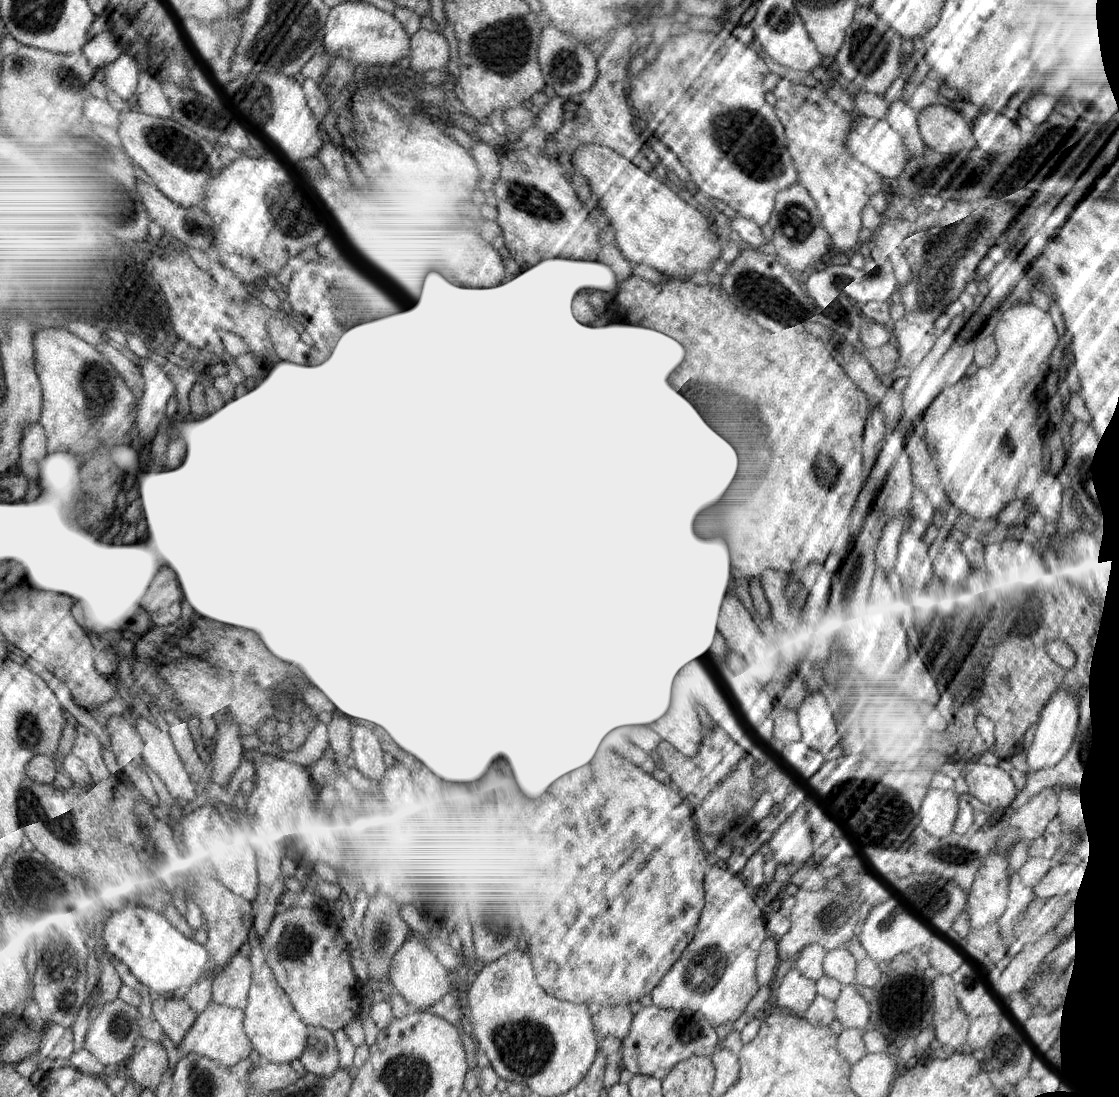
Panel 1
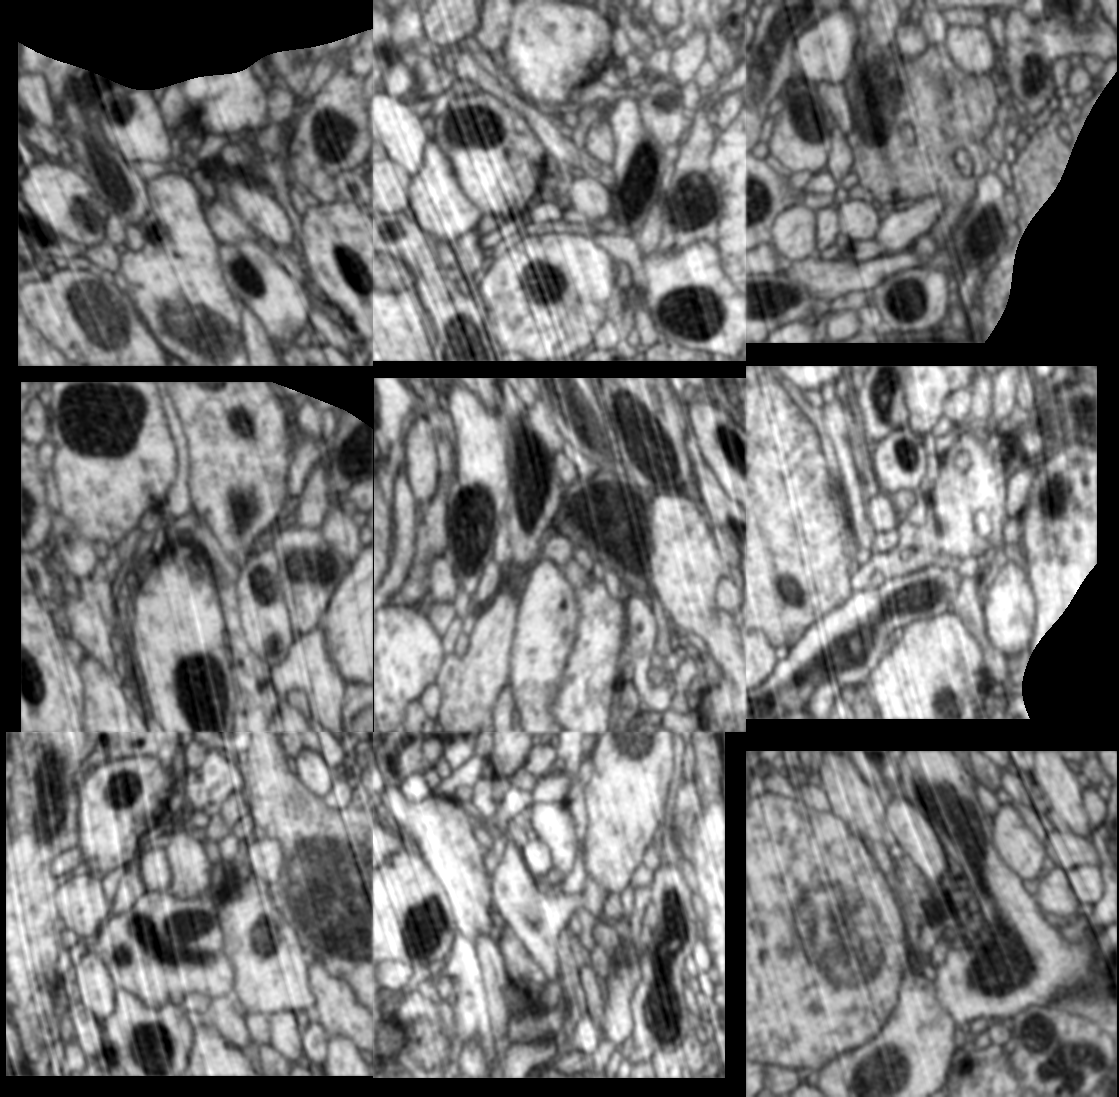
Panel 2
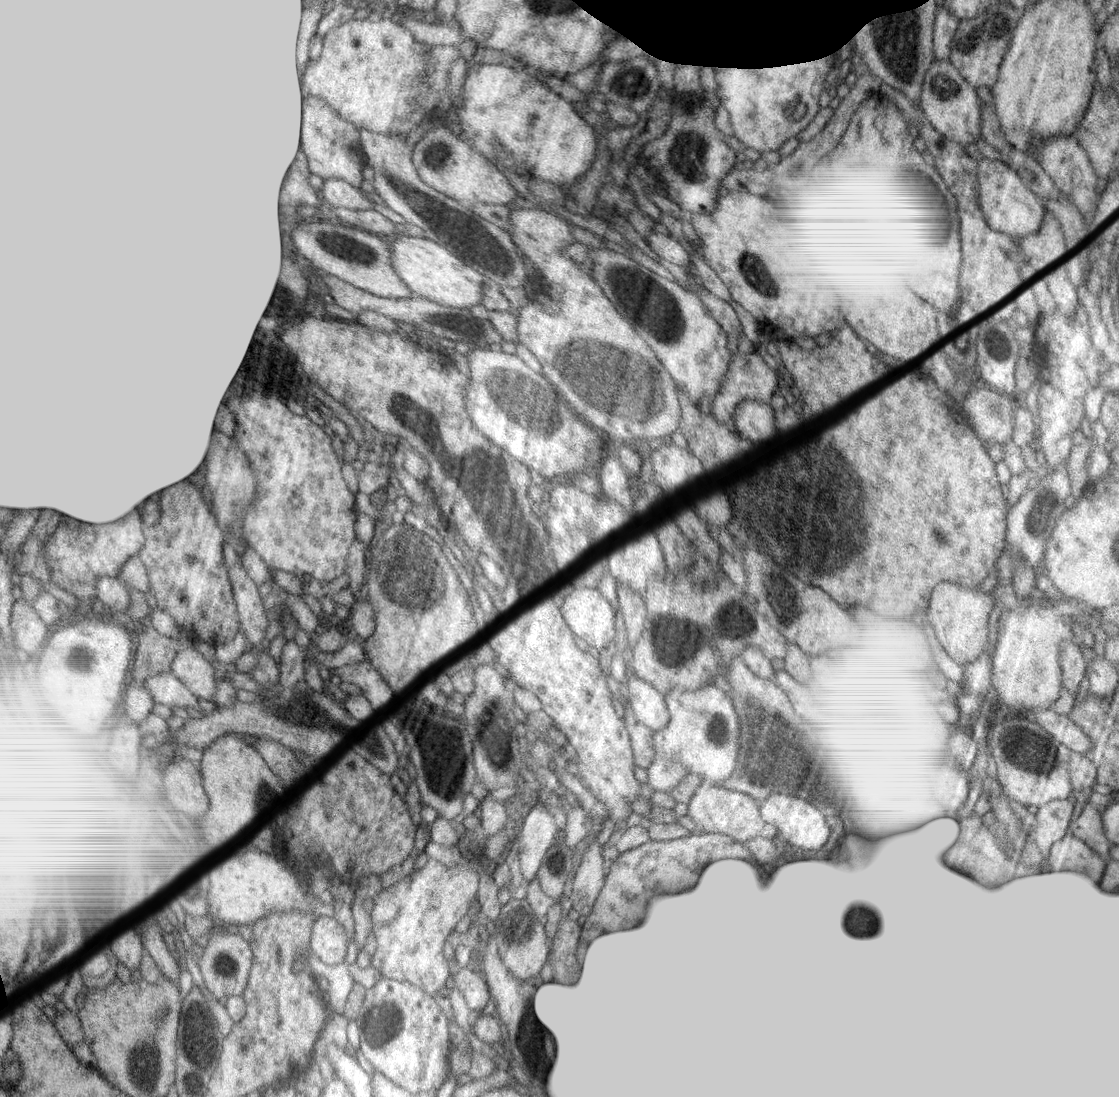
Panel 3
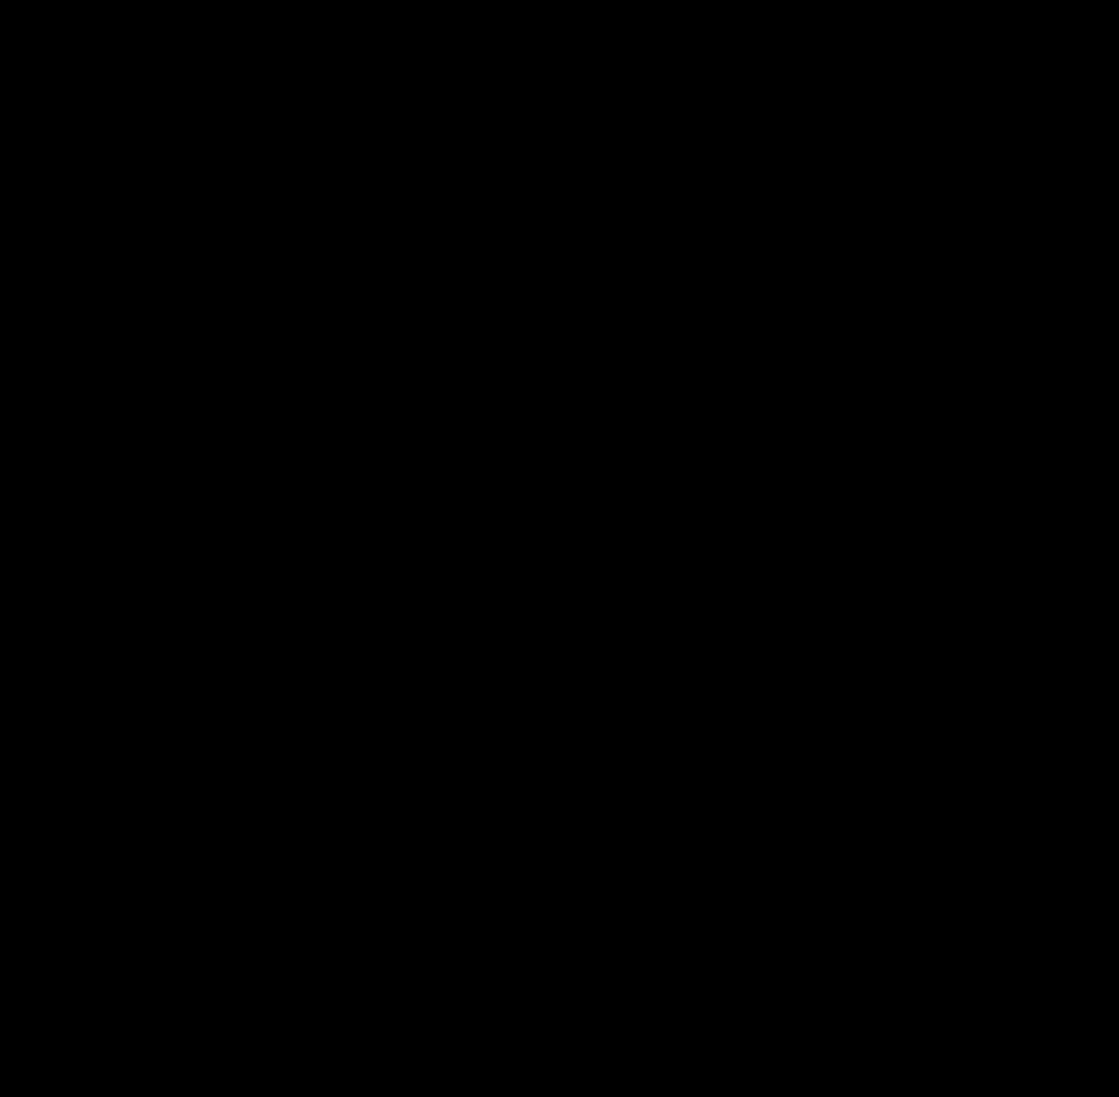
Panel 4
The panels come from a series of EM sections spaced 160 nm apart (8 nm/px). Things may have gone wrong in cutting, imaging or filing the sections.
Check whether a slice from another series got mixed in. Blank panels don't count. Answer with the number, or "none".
none

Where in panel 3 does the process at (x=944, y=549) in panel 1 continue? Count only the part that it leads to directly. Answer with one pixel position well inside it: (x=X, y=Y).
(x=1101, y=676)

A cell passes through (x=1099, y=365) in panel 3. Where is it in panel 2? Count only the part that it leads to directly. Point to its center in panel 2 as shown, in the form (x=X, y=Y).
(x=952, y=506)

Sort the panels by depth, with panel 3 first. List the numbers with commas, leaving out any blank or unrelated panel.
3, 2, 1

